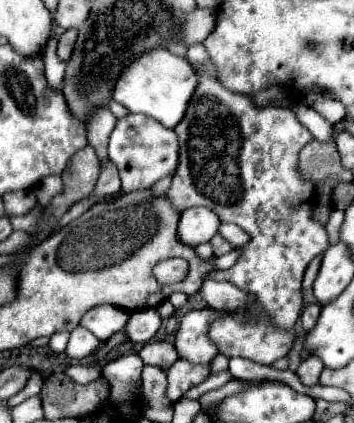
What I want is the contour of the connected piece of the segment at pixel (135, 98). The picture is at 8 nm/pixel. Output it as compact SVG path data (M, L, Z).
M158 48L142 54L142 58L134 58L134 62L130 62L126 70L122 70L112 90L112 100L126 106L130 112L152 116L164 126L174 128L182 120L196 84L198 84L196 72L184 58L178 58L164 48Z

